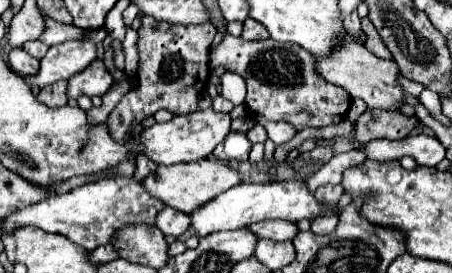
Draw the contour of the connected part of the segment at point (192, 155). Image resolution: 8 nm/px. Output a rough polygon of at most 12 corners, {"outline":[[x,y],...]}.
{"outline":[[213,108],[145,128],[157,164],[207,158],[231,132]]}

